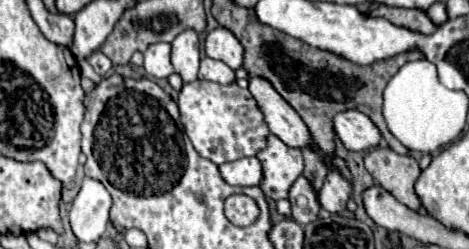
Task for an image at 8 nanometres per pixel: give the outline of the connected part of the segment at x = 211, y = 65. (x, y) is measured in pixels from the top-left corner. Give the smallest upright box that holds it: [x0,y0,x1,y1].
[198,57,234,85]

